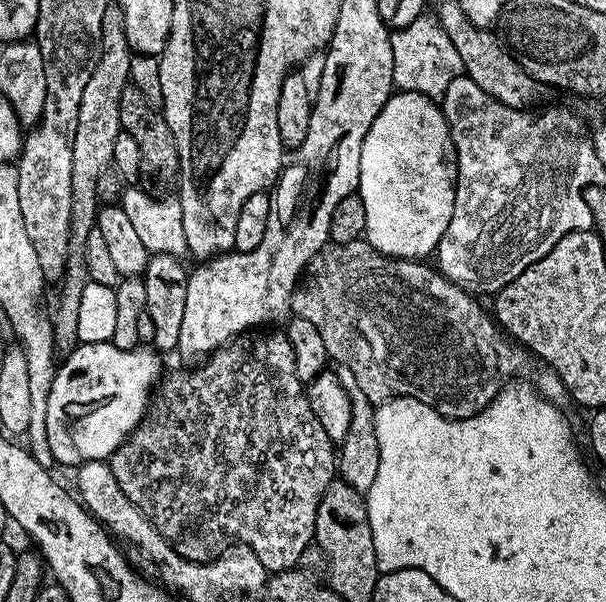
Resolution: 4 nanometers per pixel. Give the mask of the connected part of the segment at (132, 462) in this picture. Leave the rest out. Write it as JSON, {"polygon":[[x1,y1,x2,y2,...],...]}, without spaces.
{"polygon":[[273,330,262,331,265,332,262,336,245,334,230,340,222,348,209,353,207,359,198,363,201,365,190,372,166,371,152,393,145,417,137,423,137,429,130,432,128,438,113,451,107,463,111,474,115,474,115,482,119,482,119,490,123,490,123,494,135,502,137,509,158,528,159,534,163,534,166,542,183,558,198,562,212,561,226,547,225,539,229,539,233,540,229,542,240,542,250,548,259,562,263,562,266,573,276,574,296,569,299,554,303,554,303,550,314,543,315,514,327,486,338,475,338,453,335,451,335,442,327,438,323,426,319,426,319,418,315,418,307,402,306,385,297,377,295,350,291,350,291,342,284,331,269,331]]}

